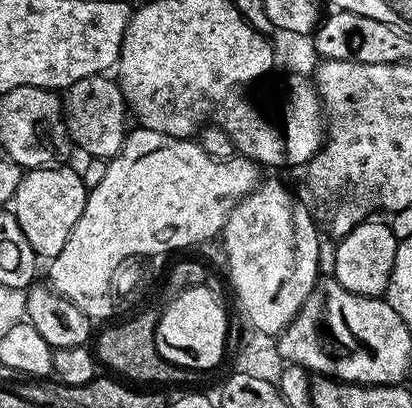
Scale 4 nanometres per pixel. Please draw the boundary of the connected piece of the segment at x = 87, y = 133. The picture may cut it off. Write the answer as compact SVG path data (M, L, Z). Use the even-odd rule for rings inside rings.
M97 75L78 79L78 83L66 90L66 120L68 136L77 150L88 153L92 159L111 159L124 146L124 138L130 132L130 110L124 100L124 92L111 76Z

